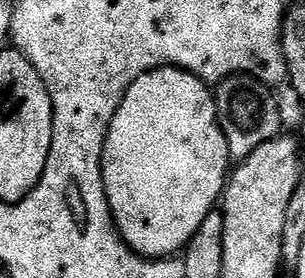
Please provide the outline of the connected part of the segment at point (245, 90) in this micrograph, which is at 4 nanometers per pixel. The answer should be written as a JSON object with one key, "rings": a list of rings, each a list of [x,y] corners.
{"rings":[[[232,75],[224,83],[216,84],[217,120],[229,146],[230,160],[246,159],[259,145],[278,138],[281,131],[281,111],[273,100],[274,92],[251,75]]]}

